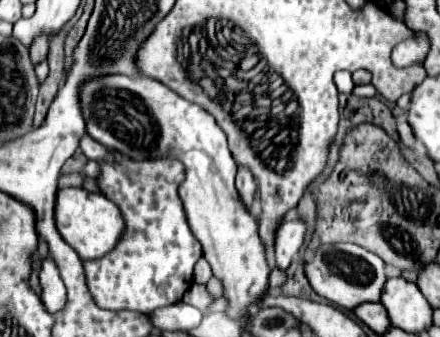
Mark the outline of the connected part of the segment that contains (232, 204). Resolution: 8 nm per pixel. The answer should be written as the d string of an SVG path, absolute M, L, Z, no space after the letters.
M107 75L105 79L91 79L87 87L81 89L81 97L87 133L107 149L139 161L147 157L173 157L183 163L185 181L179 185L179 197L185 205L189 227L203 245L203 257L209 261L213 275L223 281L225 295L229 299L227 313L231 317L237 317L241 311L255 305L267 289L269 265L265 259L265 247L261 247L261 237L257 235L257 219L249 211L245 211L245 207L241 207L241 201L237 199L237 163L233 161L231 151L227 147L227 135L221 131L215 117L201 105L183 99L167 85L149 77Z

